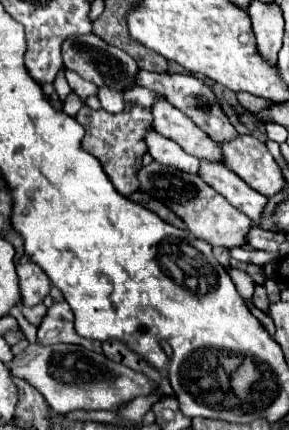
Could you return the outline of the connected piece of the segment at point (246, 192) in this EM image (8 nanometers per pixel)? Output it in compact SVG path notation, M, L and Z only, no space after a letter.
M201 160L199 178L207 182L211 188L215 188L231 206L245 212L253 220L253 224L259 224L259 216L263 206L267 204L267 198L257 190L249 188L243 180L239 180L239 176L227 170L225 164Z

